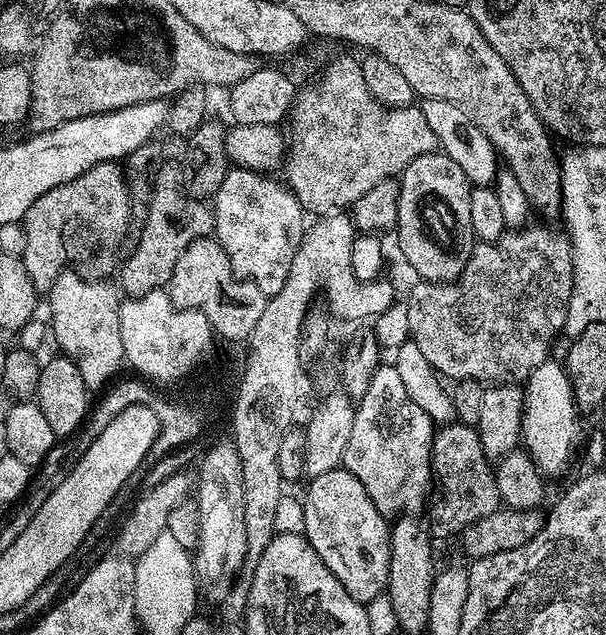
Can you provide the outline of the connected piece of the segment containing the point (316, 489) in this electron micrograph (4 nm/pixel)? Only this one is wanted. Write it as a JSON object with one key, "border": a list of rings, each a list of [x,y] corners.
{"border":[[[338,468],[333,471],[325,472],[318,478],[312,479],[308,483],[309,491],[303,494],[305,504],[305,537],[319,552],[323,564],[331,568],[331,572],[347,588],[347,592],[356,602],[368,604],[376,600],[377,597],[386,593],[388,584],[388,562],[389,562],[389,531],[390,523],[371,504],[371,496],[367,496],[367,488],[351,476],[351,472],[344,468]]]}

